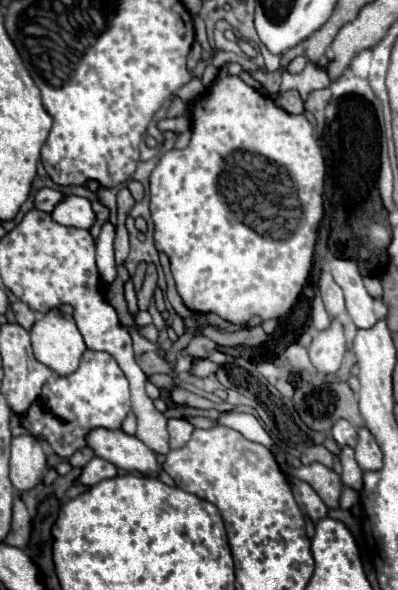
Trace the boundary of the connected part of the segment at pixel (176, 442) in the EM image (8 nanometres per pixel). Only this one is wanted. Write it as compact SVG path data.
M168 419L168 433L170 433L170 447L178 449L190 441L194 425L186 419Z

